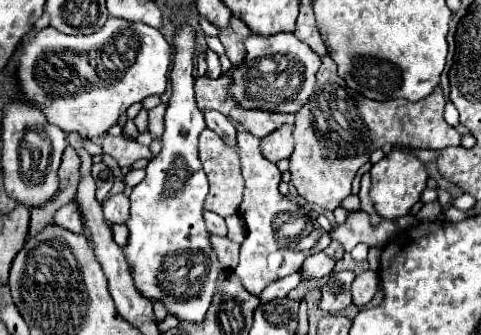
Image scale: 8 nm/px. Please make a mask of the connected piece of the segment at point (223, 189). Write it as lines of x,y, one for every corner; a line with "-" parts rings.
204,129
200,133
200,139
198,139
198,155
200,155
200,161
202,161
204,171
208,175
208,181
210,181
210,193
206,197
204,209
214,211
220,217
234,215
238,211
238,205
242,201
242,191
244,191
244,181
240,175
240,149
238,149
238,145
226,145
226,141
222,141
222,137
218,137
218,133

